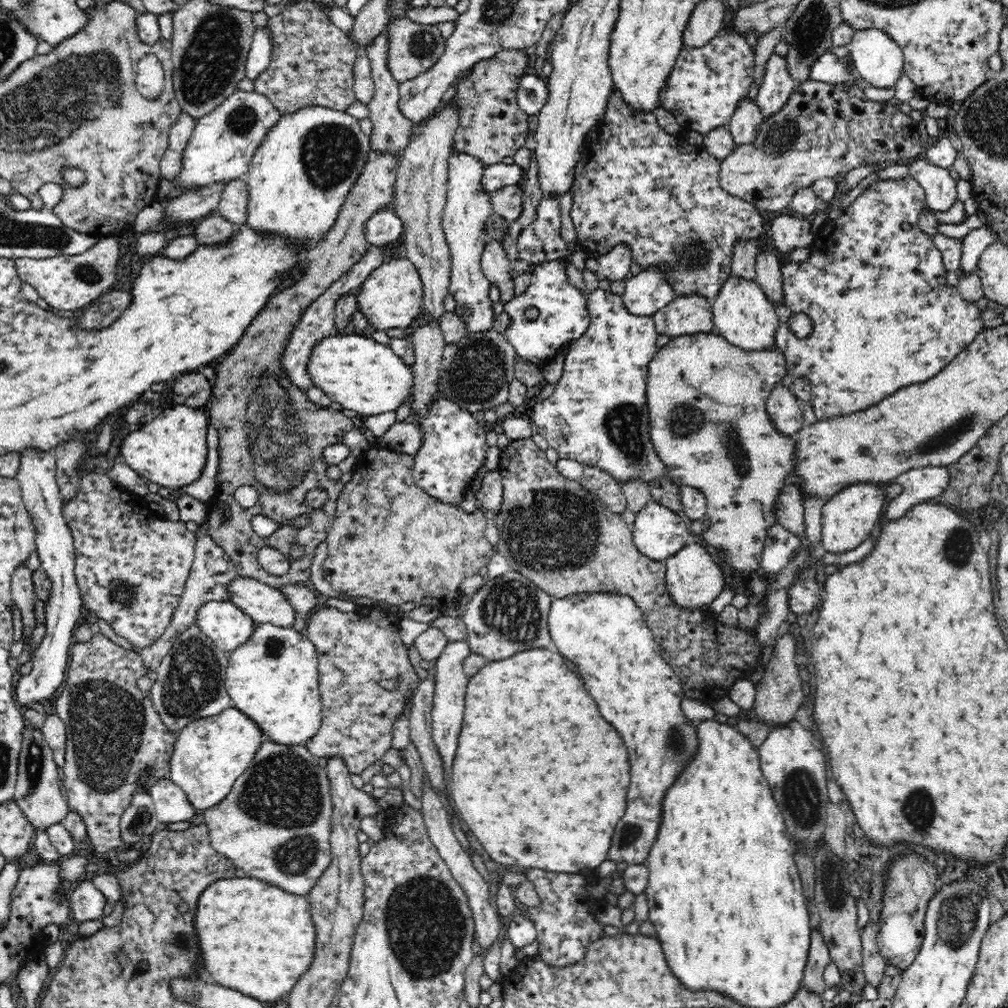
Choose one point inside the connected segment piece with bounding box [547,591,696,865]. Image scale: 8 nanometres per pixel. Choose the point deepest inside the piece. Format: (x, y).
(604, 633)

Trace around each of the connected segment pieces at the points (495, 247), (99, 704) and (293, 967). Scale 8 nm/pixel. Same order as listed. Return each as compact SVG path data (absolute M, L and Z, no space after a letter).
M491 239L481 257L481 267L490 285L500 290L500 301L510 302L516 297L514 278L516 273L512 270L513 263L508 259L502 244Z
M100 631L94 633L89 641L77 642L70 648L65 681L60 686L62 694L56 702L57 716L65 724L67 733L66 765L63 767L67 790L65 798L69 808L78 811L78 815L84 819L93 852L105 853L111 849L124 848L119 822L125 808L131 803L146 766L153 766L160 771L155 772L155 778L149 781L150 786L158 780L170 778L171 756L179 734L168 733L148 693L138 688L138 679L146 674L139 653L114 643Z
M235 876L210 884L198 898L196 926L206 958L206 968L212 978L262 1002L282 1001L308 972L314 960L316 925L312 920L309 899L254 877Z

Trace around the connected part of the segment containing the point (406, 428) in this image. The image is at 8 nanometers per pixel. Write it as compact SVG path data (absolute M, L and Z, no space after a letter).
M406 420L393 424L380 440L383 446L390 450L406 455L415 455L422 448L424 435L422 435L422 427L418 423Z

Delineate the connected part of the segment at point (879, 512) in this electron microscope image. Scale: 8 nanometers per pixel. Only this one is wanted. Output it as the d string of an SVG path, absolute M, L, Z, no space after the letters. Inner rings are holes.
M859 482L841 488L821 508L821 537L824 550L844 552L856 548L860 542L873 535L878 522L883 518L885 505L889 502L884 490L875 483Z

